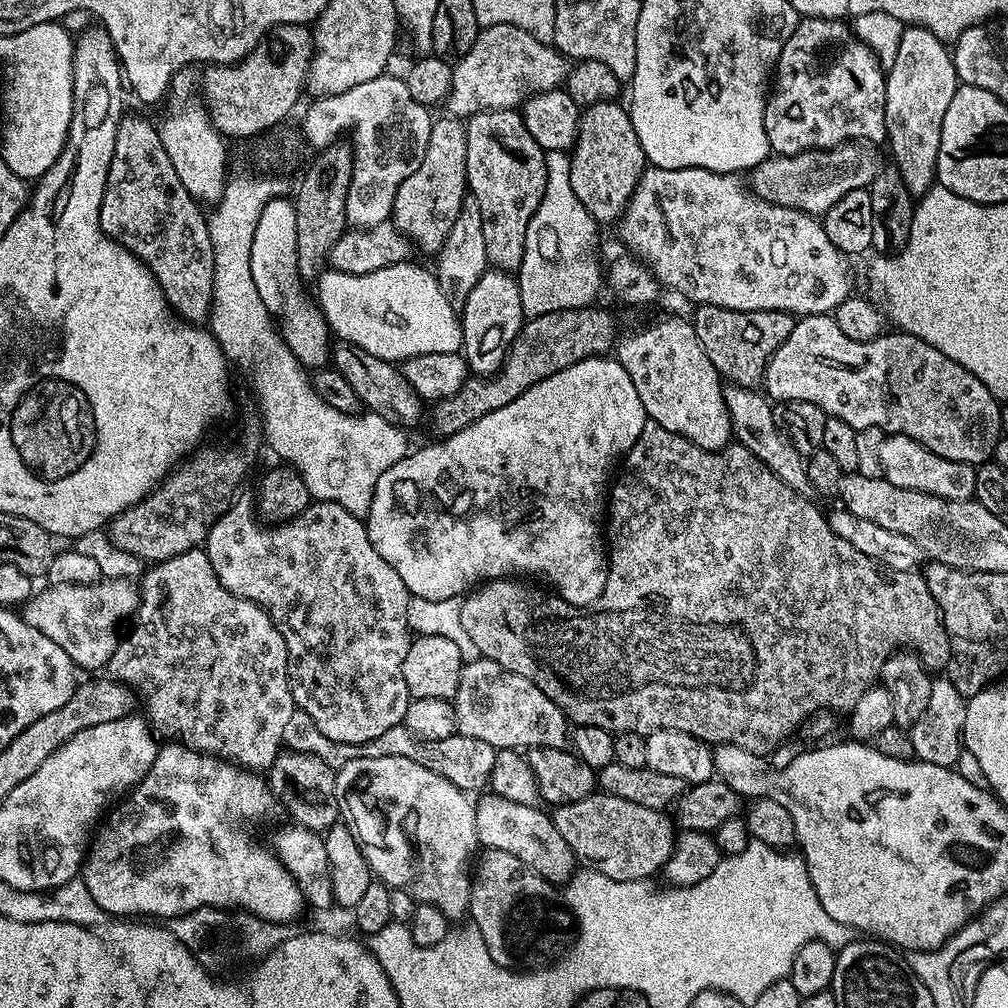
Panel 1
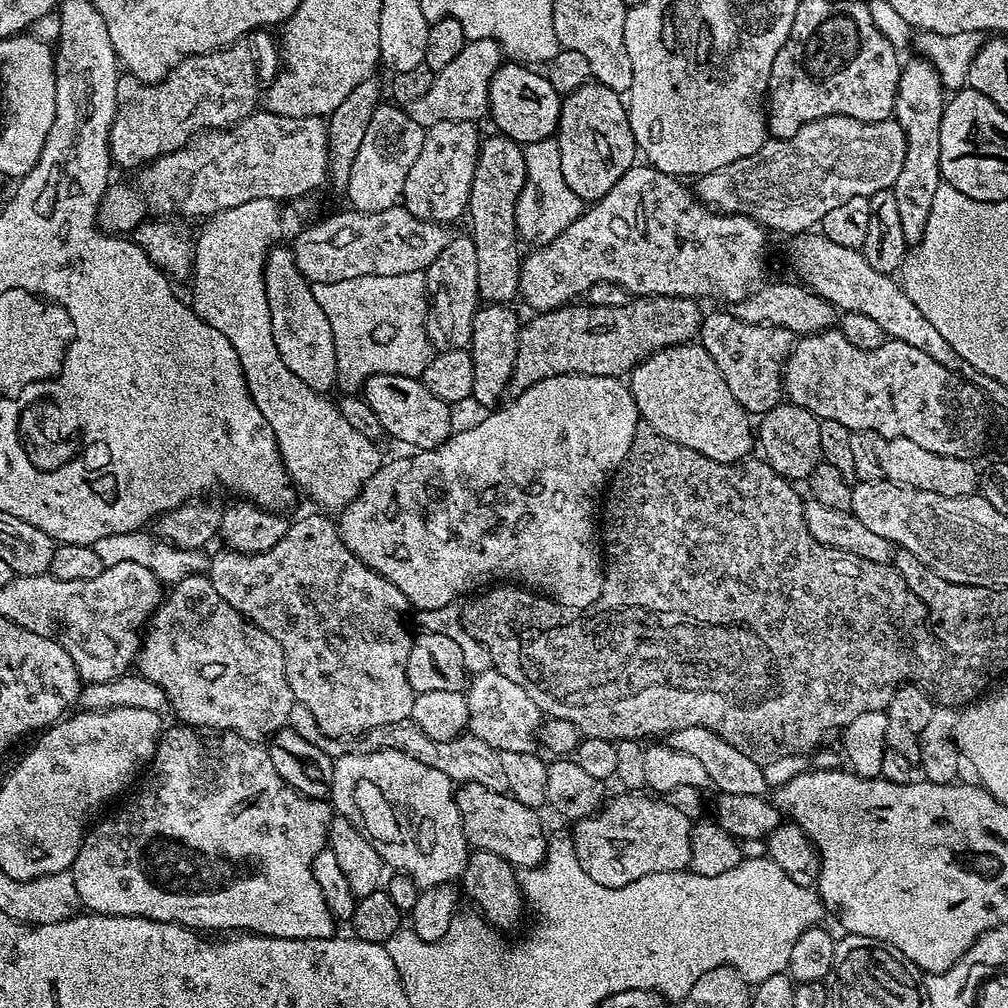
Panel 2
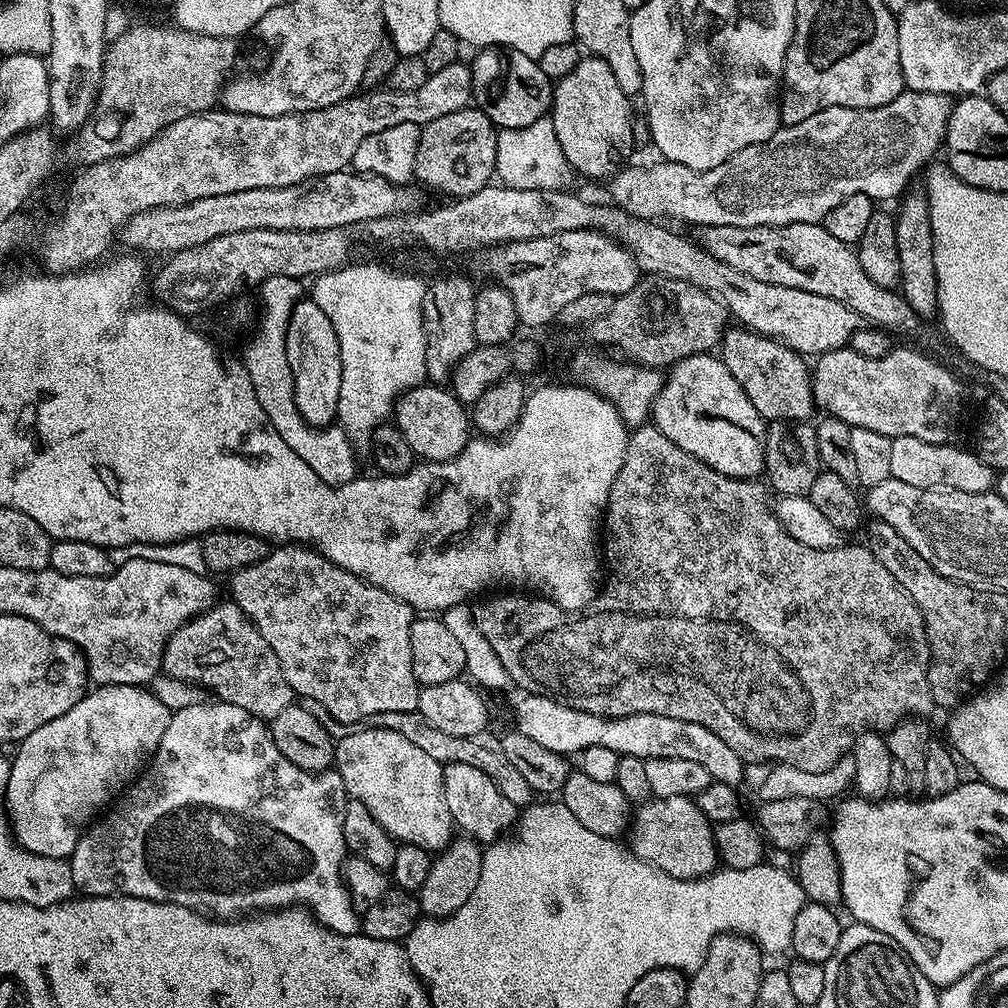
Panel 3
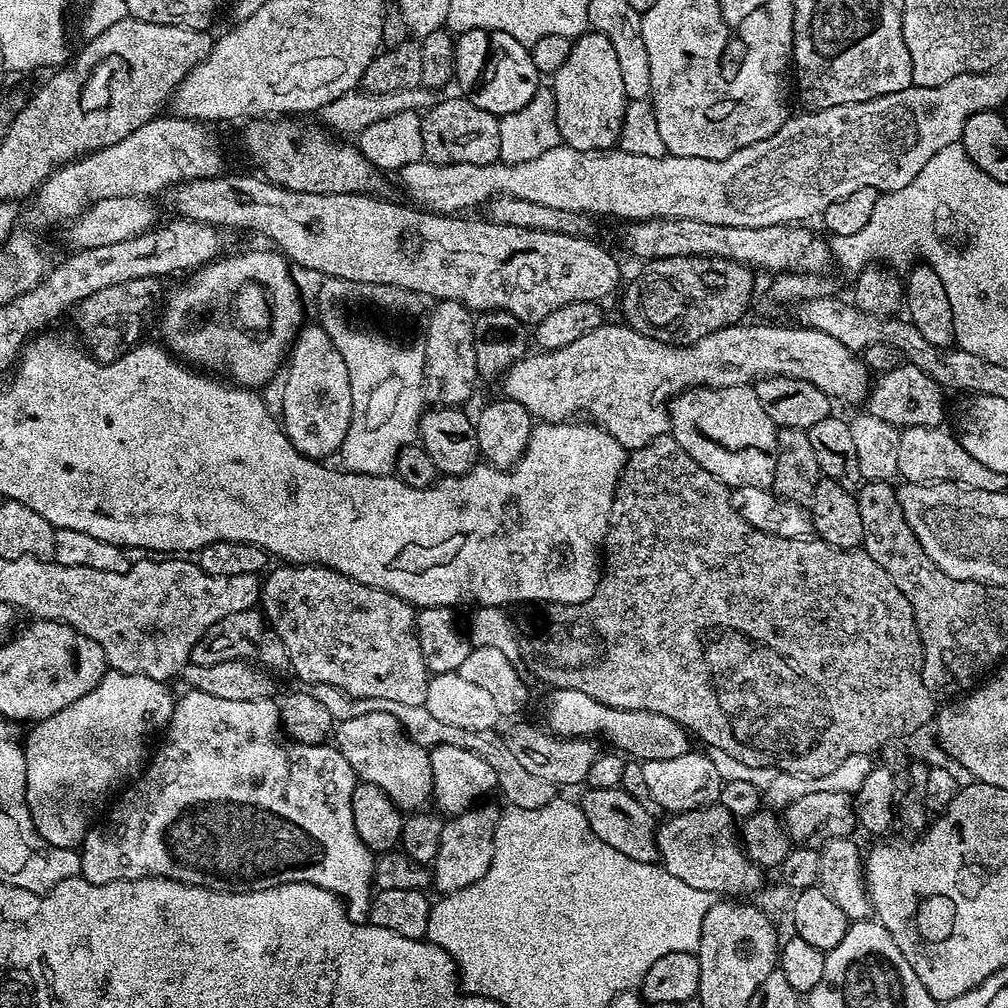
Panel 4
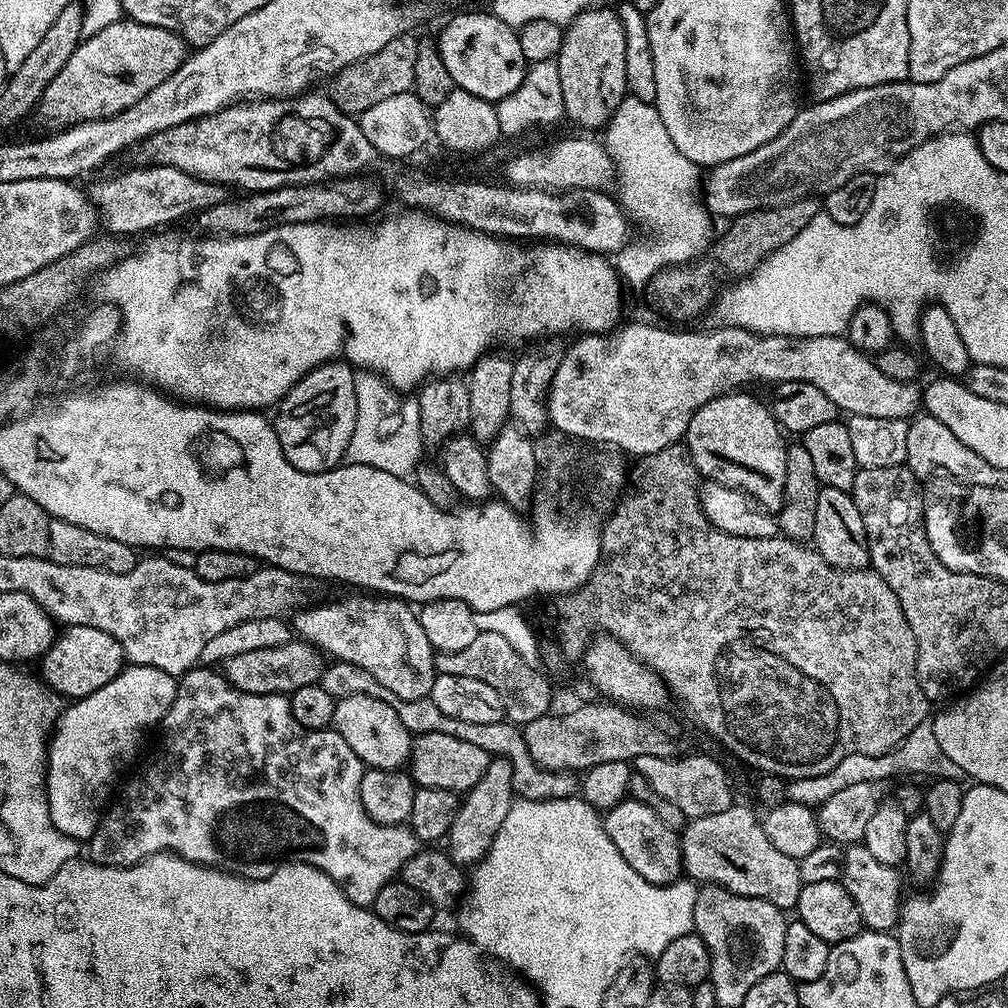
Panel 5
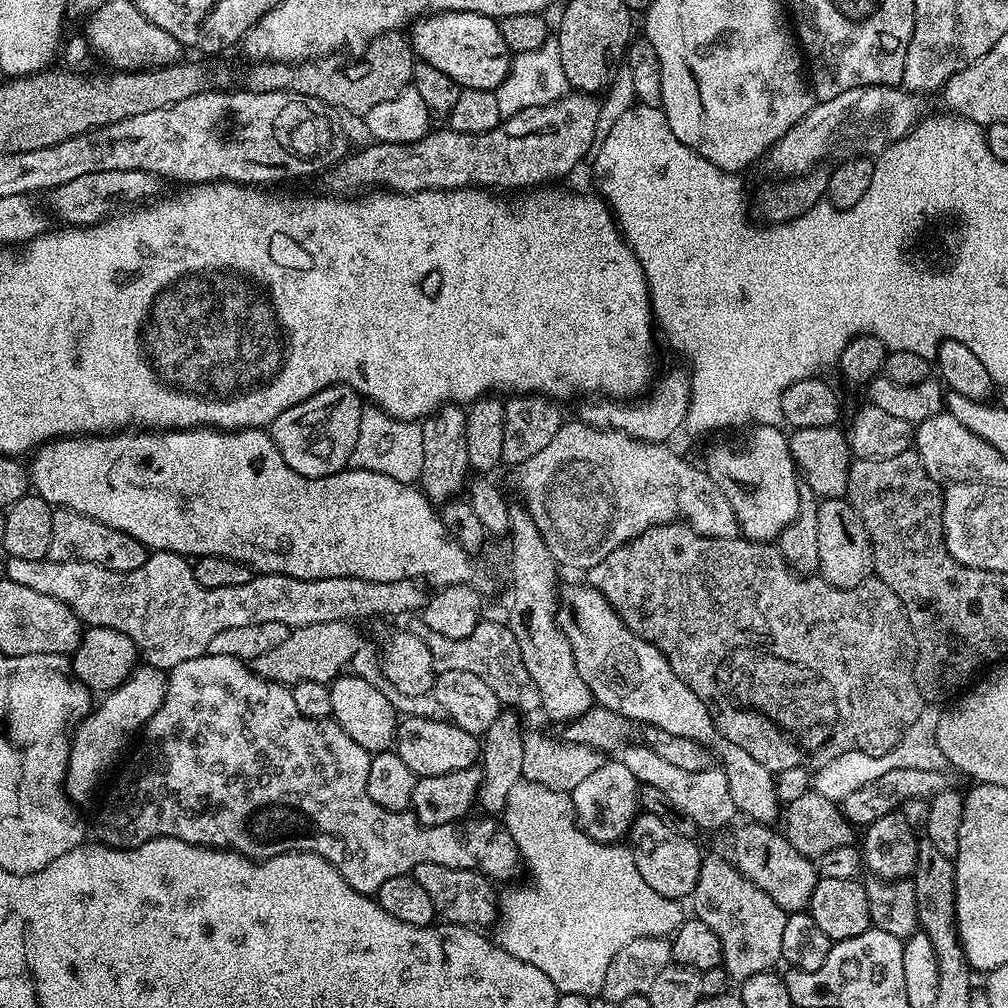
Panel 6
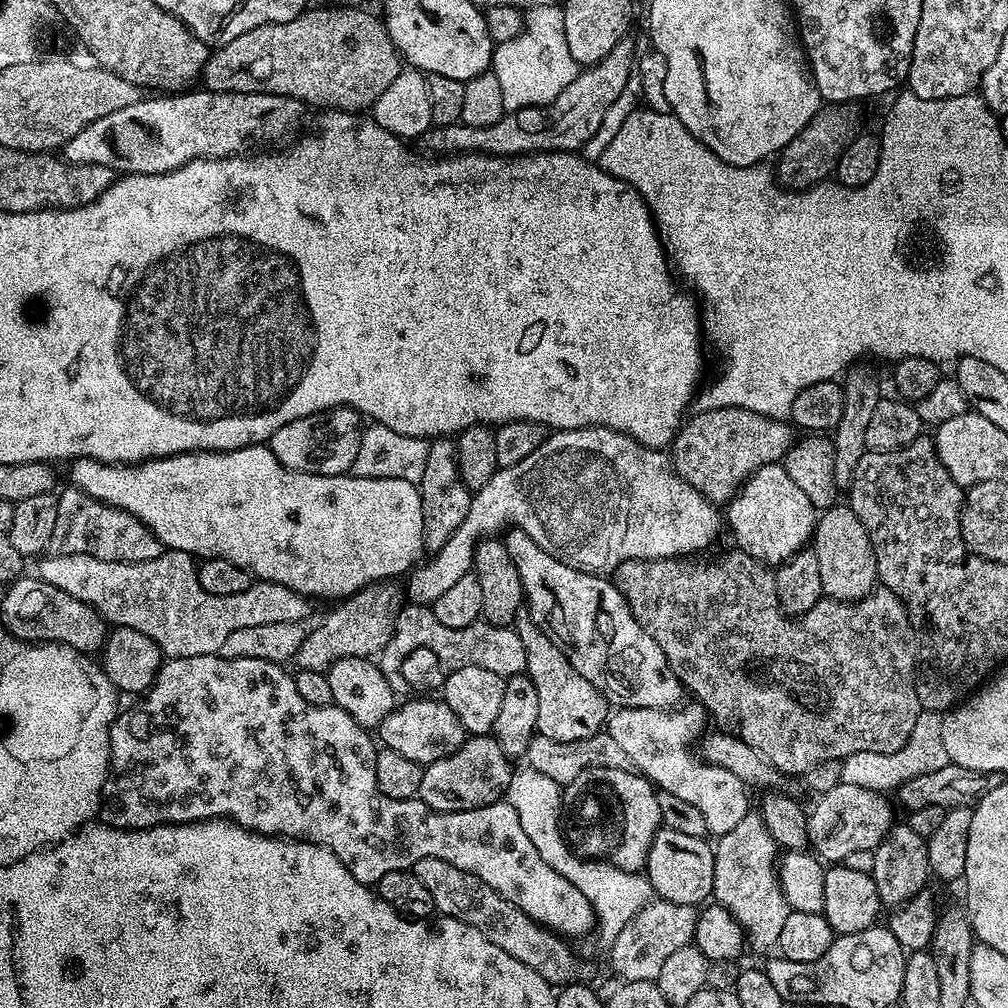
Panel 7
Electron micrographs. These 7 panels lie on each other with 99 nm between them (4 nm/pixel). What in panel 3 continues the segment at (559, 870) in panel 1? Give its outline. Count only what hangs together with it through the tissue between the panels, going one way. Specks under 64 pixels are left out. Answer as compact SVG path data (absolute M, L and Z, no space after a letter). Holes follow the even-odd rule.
M466 762L444 765L444 789L453 825L459 831L461 828L465 837L487 846L513 831L518 820L518 805L510 802L510 798L506 798L502 790L498 790L490 774L478 770L478 766L466 766Z

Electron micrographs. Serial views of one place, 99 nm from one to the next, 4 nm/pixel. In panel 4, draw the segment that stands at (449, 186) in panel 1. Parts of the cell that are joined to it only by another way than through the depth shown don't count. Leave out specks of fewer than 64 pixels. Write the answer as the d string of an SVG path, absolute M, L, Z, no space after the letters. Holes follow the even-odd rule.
M455 94L449 100L437 99L432 107L422 116L422 146L424 159L431 164L494 164L500 160L500 121L497 116L486 110L478 110L474 102L470 102L463 95Z

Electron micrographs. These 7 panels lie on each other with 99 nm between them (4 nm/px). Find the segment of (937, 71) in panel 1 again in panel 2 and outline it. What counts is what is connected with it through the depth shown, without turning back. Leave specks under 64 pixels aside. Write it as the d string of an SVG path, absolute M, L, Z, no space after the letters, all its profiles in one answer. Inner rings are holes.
M915 58L900 69L898 94L894 119L906 134L906 162L892 183L891 190L898 202L898 214L902 221L902 234L909 246L919 244L924 236L926 222L930 222L930 206L934 206L934 194L942 183L940 155L942 154L942 114L946 103L946 89L930 61Z

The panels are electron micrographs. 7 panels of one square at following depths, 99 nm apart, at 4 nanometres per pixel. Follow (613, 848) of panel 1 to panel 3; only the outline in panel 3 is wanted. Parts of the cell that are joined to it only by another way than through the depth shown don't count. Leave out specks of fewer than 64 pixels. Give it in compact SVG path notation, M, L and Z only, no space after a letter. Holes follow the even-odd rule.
M679 796L678 798L653 798L641 803L633 813L630 824L630 837L632 844L630 850L640 860L658 867L663 873L679 880L699 880L709 876L717 869L719 856L716 852L715 831L711 822L705 814L699 810L695 801L689 797Z

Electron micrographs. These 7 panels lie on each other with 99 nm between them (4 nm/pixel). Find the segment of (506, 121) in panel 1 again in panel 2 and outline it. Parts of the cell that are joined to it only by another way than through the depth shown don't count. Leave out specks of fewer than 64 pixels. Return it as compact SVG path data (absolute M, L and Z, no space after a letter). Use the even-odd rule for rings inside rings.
M503 134L485 135L474 170L467 215L472 216L470 235L478 250L478 290L481 301L489 304L513 303L520 291L522 251L516 245L516 203L528 182L524 149Z

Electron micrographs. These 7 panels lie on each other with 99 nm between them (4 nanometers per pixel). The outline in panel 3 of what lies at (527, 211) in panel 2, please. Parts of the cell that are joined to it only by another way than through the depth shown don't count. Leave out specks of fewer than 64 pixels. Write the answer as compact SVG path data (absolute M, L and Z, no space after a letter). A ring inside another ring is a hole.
M551 115L530 122L521 128L501 128L496 134L496 171L499 183L514 190L552 190L565 187L564 175L569 175L562 146L558 146L558 134L554 134Z

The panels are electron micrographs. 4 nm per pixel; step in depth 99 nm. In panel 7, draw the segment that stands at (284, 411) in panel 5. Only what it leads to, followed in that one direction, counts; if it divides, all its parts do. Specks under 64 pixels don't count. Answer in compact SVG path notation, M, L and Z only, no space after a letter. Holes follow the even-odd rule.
M327 408L324 412L286 422L282 430L274 430L270 447L274 458L290 470L315 476L342 476L352 471L354 458L358 458L358 442L362 442L360 413L353 408Z

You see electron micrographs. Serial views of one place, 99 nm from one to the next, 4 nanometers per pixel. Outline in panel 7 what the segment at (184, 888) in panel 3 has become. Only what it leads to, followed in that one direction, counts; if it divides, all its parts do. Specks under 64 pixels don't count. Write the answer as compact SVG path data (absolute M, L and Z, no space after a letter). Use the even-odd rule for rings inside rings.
M220 655L215 656L195 656L194 658L178 658L177 660L169 659L167 662L161 663L160 672L156 675L156 681L148 688L147 692L139 697L140 700L133 708L128 708L119 713L116 719L112 721L112 727L108 734L108 751L110 753L110 771L108 780L104 784L104 795L98 813L99 819L105 824L109 824L112 828L127 828L129 832L138 830L139 828L153 828L155 824L199 824L202 820L230 820L232 823L242 826L251 832L257 832L260 836L275 836L277 838L287 838L290 840L304 840L307 844L317 844L326 850L330 850L342 862L342 866L346 866L346 870L350 870L350 874L354 874L354 878L358 878L358 882L374 886L382 878L382 874L390 874L394 870L410 870L418 862L422 862L422 858L442 858L442 862L450 862L450 866L458 866L458 870L466 870L470 874L474 874L478 878L482 878L482 882L486 882L486 886L490 886L490 890L494 890L498 894L502 894L502 898L506 898L510 902L514 902L514 906L518 906L518 910L522 910L526 915L535 920L537 924L547 928L549 932L559 934L564 938L570 936L584 936L588 931L597 927L596 912L592 909L592 904L584 894L576 886L569 882L566 878L562 878L562 874L558 874L558 870L554 870L547 862L546 858L542 858L542 854L538 854L538 849L534 847L534 842L530 842L530 838L526 838L526 830L522 830L522 822L518 822L518 814L514 810L514 806L508 804L507 799L501 798L490 806L482 806L474 810L462 810L461 812L435 812L430 810L430 806L426 806L417 798L415 800L399 800L398 798L386 798L386 794L382 794L382 790L378 790L378 782L374 774L374 766L376 765L376 753L378 751L377 741L374 739L373 733L369 729L362 727L358 722L354 722L354 718L350 718L350 714L346 714L346 710L342 710L338 705L331 703L326 706L308 706L308 703L302 699L302 694L298 694L298 686L294 679L293 673L287 672L287 667L275 664L274 662L266 662L258 658L238 658L237 660L223 660Z

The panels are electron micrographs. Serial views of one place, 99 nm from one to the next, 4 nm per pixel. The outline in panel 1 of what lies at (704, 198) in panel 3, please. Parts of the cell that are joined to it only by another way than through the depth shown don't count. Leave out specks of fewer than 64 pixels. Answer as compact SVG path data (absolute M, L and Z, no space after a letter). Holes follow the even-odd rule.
M848 144L829 150L800 152L797 156L772 154L758 167L751 169L750 184L757 195L772 204L798 208L809 216L819 217L828 212L838 198L850 194L850 190L871 185L878 171L878 163L864 148L867 147Z

